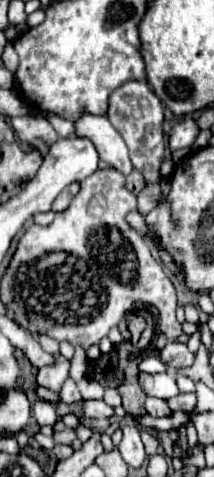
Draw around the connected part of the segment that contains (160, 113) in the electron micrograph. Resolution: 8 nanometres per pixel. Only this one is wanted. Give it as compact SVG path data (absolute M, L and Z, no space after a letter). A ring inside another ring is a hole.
M128 80L120 88L116 88L110 98L108 98L108 120L110 124L120 132L124 142L128 144L130 150L130 160L134 168L144 176L144 182L156 184L160 182L160 166L164 160L164 150L166 150L166 140L164 140L164 106L158 100L158 96L150 90L150 86L142 80ZM148 126L154 126L156 130L148 130Z

